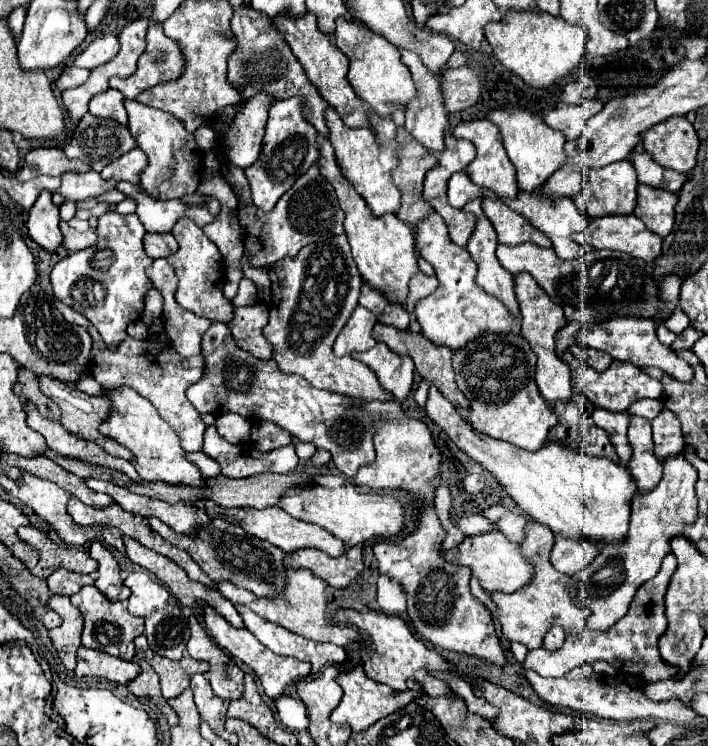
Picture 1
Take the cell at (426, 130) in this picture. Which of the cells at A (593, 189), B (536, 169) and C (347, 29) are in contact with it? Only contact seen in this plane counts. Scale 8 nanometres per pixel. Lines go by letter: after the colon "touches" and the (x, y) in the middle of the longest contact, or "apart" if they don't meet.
A: apart
B: apart
C: touches (410, 76)

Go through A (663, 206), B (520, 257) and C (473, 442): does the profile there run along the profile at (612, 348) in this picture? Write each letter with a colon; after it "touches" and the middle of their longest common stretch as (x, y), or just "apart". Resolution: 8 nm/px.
A: apart
B: touches (629, 316)
C: apart

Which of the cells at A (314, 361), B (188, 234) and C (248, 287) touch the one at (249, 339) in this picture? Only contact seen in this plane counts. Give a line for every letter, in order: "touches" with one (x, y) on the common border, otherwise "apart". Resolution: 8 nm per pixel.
A: touches (263, 334)
B: touches (232, 316)
C: touches (246, 306)

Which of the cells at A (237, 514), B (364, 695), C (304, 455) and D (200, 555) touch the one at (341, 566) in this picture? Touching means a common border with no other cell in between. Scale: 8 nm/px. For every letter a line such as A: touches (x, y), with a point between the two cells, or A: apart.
A: touches (320, 550)
B: apart
C: apart
D: touches (283, 561)

